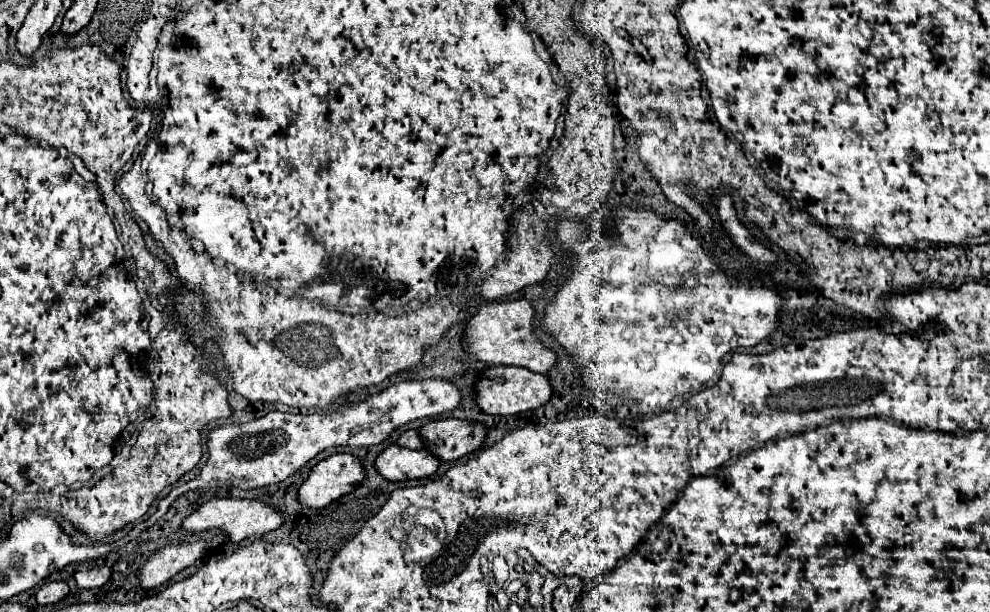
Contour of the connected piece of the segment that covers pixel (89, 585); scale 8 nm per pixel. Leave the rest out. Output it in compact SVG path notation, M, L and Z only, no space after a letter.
M92 567L86 571L76 571L74 579L80 589L94 589L102 587L110 579L110 569L108 567Z

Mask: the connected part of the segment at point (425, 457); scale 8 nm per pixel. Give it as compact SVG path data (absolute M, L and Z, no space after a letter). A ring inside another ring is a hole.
M406 431L396 443L384 449L376 459L376 469L388 481L408 481L432 477L440 459L432 455L418 431Z

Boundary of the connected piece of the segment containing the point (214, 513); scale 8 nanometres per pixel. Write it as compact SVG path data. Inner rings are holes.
M214 497L208 503L200 505L198 511L194 511L184 523L182 527L186 531L206 531L206 529L222 529L228 533L230 541L238 543L246 537L252 535L264 535L268 531L278 529L284 523L284 515L280 511L276 511L274 507L270 507L264 501L256 501L256 499L236 499L236 497ZM274 511L274 513L272 513Z

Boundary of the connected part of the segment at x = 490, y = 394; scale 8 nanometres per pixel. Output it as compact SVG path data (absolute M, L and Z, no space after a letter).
M504 365L482 371L476 391L478 391L478 397L476 397L478 407L490 415L516 415L522 411L538 409L546 405L552 397L552 385L546 375L532 373L520 367L504 367Z

